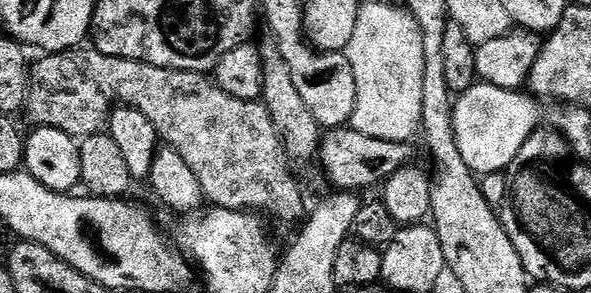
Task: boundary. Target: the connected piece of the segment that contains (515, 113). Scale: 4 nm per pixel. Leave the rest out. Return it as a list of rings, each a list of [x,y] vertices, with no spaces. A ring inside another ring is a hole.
[[[478,82],[454,101],[452,124],[456,144],[469,169],[476,175],[506,171],[519,150],[534,137],[538,101],[521,90],[509,90]]]

